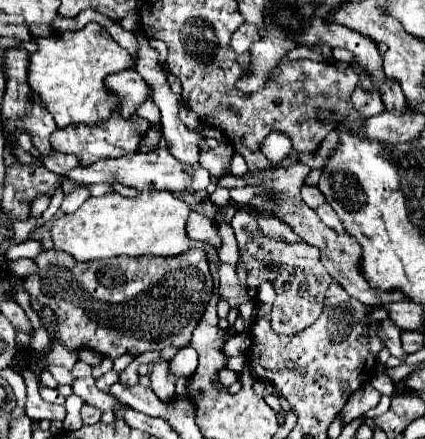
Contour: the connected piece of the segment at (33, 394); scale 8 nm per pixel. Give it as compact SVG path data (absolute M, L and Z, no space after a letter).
M25 368L21 372L23 380L25 380L25 386L27 386L27 402L25 402L25 414L31 418L31 420L51 420L51 418L57 418L57 420L64 421L66 417L65 406L55 406L55 404L49 404L45 402L41 396L39 396L39 390L37 390L37 374L29 368Z

